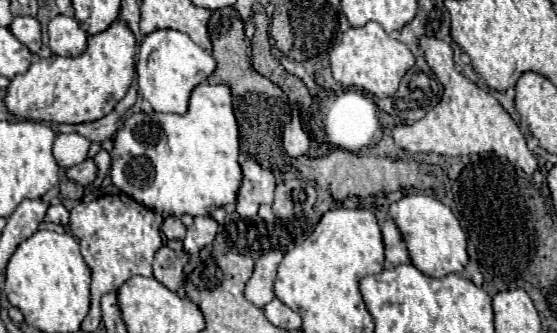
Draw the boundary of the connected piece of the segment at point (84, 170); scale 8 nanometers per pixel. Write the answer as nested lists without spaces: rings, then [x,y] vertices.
[[[84,160],[82,164],[68,168],[66,170],[66,178],[72,180],[72,182],[78,182],[82,186],[92,184],[94,178],[96,178],[96,164],[94,164],[94,160]]]

